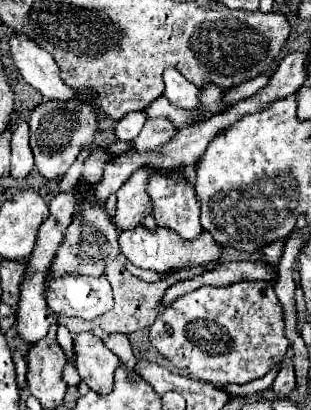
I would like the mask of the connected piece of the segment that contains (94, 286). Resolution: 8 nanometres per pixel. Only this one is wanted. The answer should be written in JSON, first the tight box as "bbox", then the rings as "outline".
{"bbox":[46,275,112,319],"outline":[[[104,275],[54,277],[46,287],[46,303],[56,315],[96,319],[112,309],[112,287]]]}

